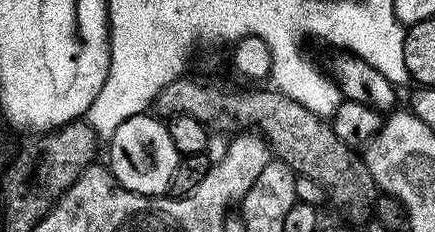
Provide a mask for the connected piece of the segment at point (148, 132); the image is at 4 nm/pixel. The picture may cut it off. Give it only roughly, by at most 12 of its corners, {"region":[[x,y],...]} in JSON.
{"region":[[155,114],[132,116],[107,144],[119,186],[160,197],[181,155]]}

